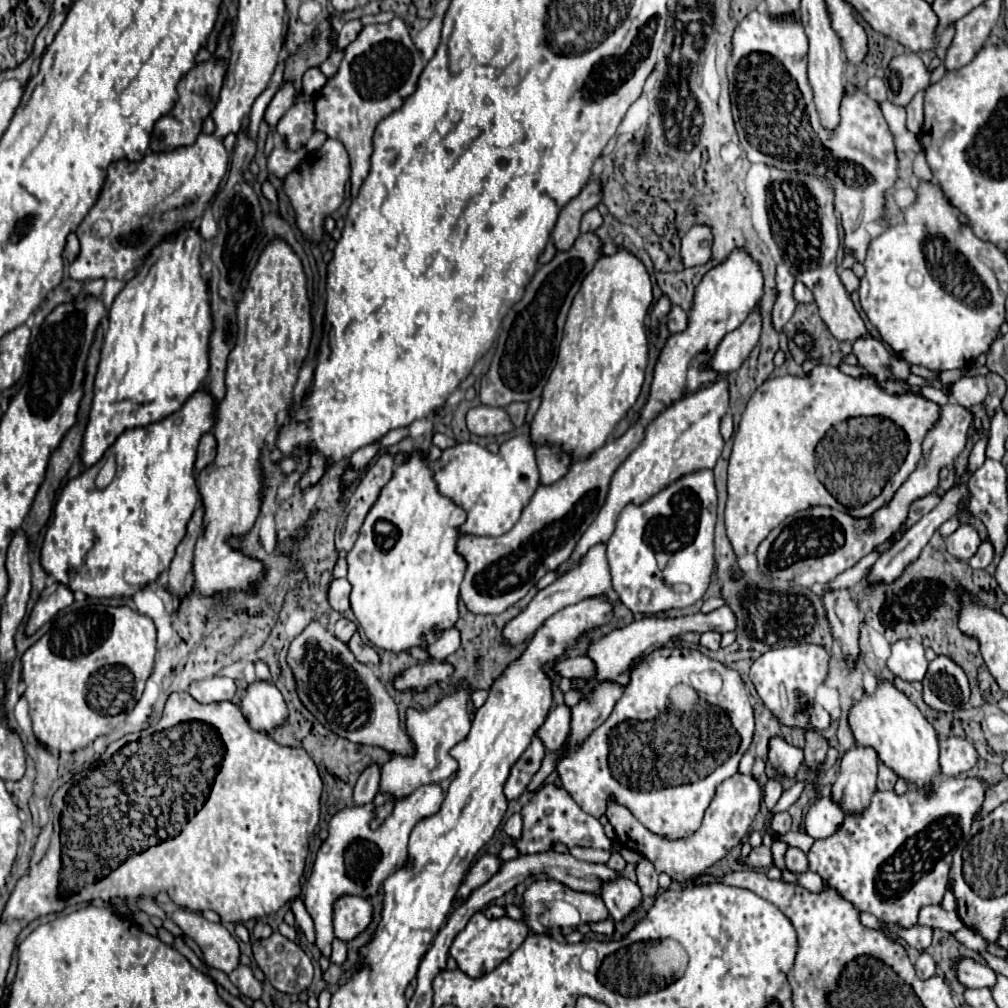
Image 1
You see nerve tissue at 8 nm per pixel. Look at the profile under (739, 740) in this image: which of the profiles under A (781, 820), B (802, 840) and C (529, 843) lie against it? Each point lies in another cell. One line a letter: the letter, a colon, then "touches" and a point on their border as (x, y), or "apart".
A: apart
B: apart
C: touches (579, 805)

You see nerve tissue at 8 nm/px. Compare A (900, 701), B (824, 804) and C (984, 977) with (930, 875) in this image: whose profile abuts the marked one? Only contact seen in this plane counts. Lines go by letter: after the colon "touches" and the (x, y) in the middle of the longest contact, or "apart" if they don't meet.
A: touches (928, 786)
B: touches (834, 832)
C: apart

